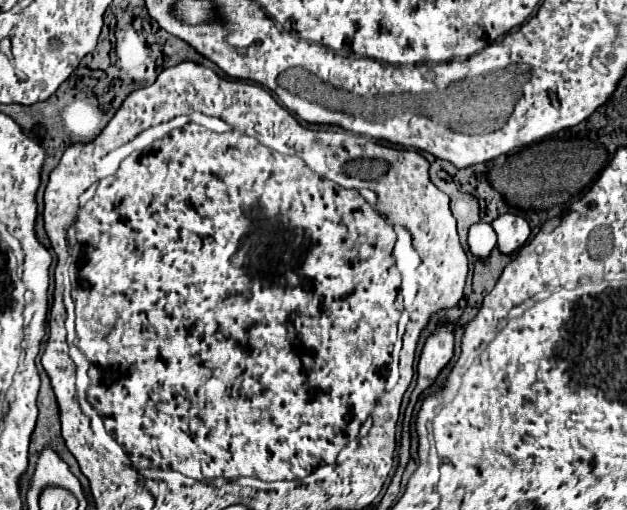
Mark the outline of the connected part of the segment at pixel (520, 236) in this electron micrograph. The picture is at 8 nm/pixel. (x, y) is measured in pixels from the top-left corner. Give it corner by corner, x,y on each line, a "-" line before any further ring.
503,213
491,221
493,231
497,233
497,247
501,253
515,253
529,237
529,225
523,217
513,213

